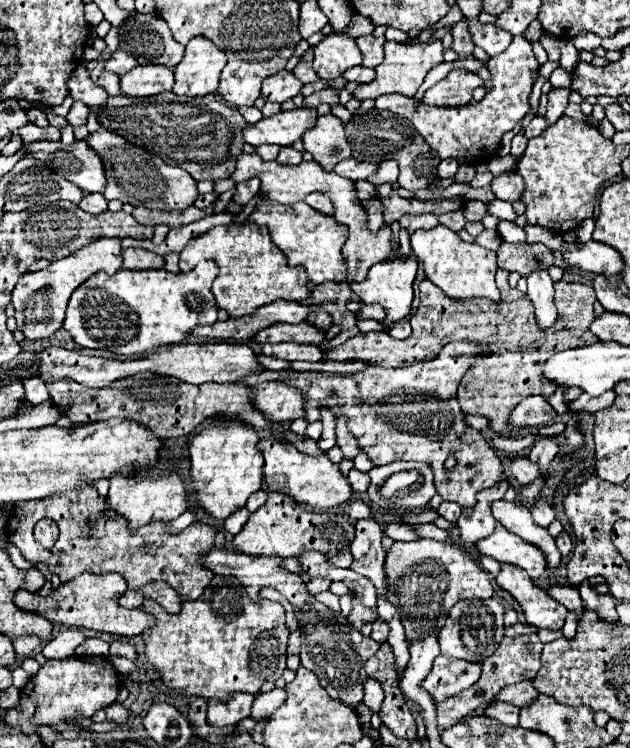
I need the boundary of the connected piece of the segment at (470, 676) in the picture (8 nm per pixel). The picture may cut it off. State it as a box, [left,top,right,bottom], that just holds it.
[421,655,481,701]

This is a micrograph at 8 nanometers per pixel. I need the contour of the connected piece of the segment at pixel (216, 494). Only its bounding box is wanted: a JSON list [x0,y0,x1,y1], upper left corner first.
[189,419,263,521]

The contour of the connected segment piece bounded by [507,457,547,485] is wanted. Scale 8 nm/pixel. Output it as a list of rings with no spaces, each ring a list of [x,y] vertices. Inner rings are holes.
[[[523,457],[511,459],[507,471],[523,485],[529,485],[531,481],[535,481],[535,477],[547,477],[547,471],[541,471],[539,467],[535,467],[535,463],[531,463],[529,459],[523,459]]]

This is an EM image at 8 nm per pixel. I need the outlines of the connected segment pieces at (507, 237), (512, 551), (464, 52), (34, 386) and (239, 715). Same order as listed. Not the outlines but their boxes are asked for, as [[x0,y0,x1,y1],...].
[[497,219,525,243],[475,523,547,579],[451,19,475,57],[23,377,49,405],[207,693,253,727]]

